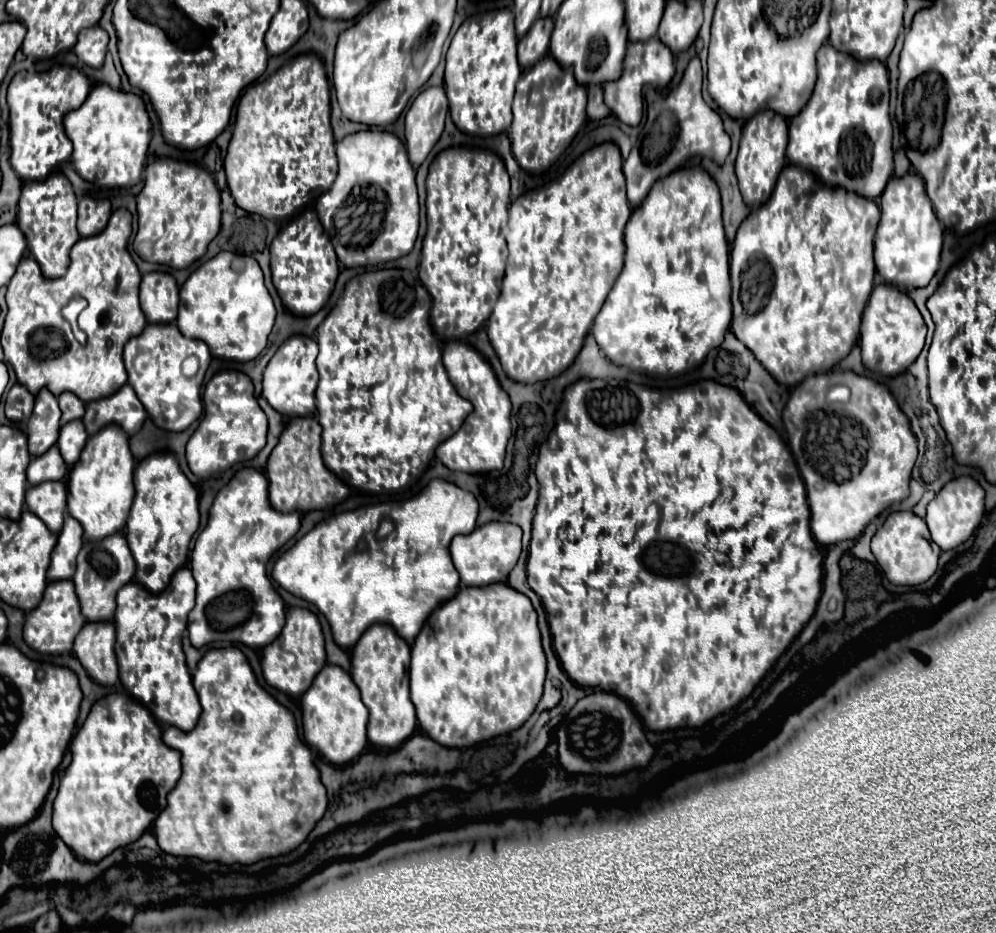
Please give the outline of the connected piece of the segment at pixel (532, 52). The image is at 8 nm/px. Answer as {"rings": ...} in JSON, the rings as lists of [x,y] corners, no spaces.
{"rings":[[[538,17],[536,25],[532,25],[532,29],[518,41],[518,63],[524,71],[530,69],[538,59],[542,59],[548,53],[550,33],[552,33],[552,19]]]}

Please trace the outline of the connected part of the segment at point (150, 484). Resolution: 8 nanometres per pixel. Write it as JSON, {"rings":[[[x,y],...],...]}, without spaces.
{"rings":[[[158,453],[142,459],[134,471],[134,503],[126,523],[126,541],[136,561],[134,579],[152,593],[166,589],[172,573],[188,559],[190,539],[198,531],[198,491],[180,471],[172,453]]]}

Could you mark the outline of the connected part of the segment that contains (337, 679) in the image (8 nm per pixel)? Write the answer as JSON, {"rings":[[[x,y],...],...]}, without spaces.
{"rings":[[[326,665],[316,675],[310,689],[302,695],[302,725],[306,743],[316,747],[332,765],[344,765],[362,755],[368,743],[366,723],[368,709],[364,707],[350,673],[346,673],[342,667]]]}

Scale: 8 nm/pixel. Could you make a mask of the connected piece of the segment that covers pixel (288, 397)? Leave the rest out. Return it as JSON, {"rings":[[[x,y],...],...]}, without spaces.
{"rings":[[[292,335],[278,347],[274,357],[266,365],[262,395],[278,413],[288,415],[288,417],[314,415],[314,411],[316,411],[314,391],[318,385],[316,355],[318,355],[318,345],[314,339],[310,339],[306,335]]]}

